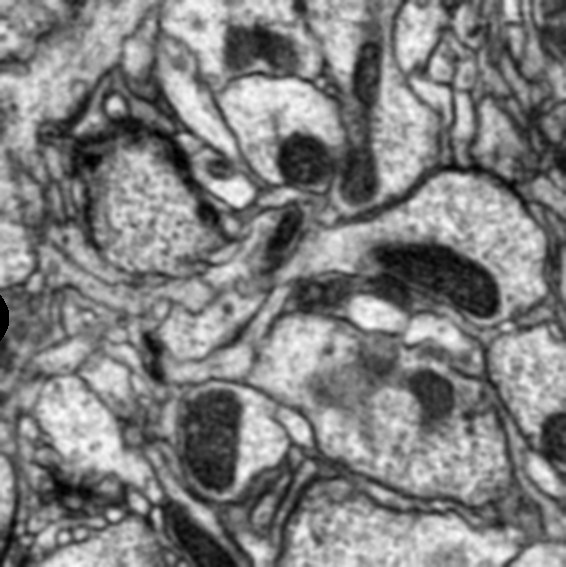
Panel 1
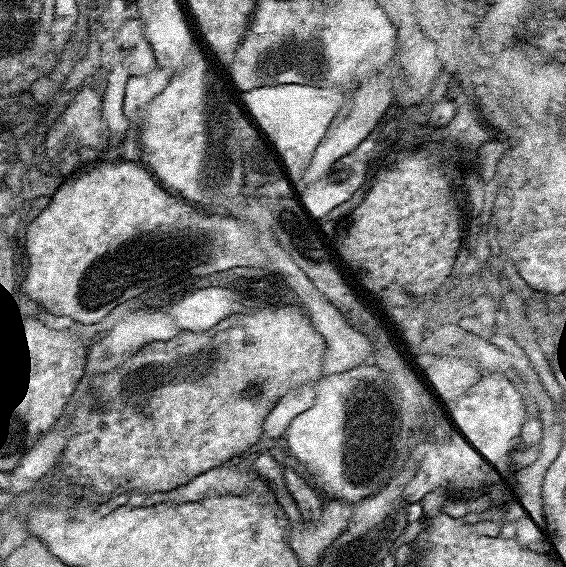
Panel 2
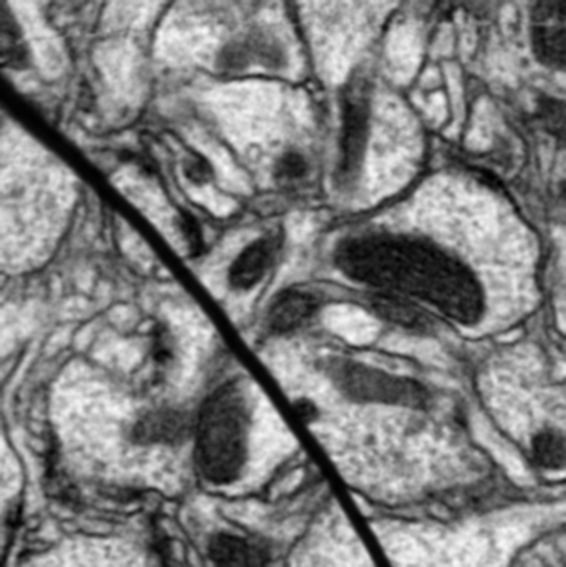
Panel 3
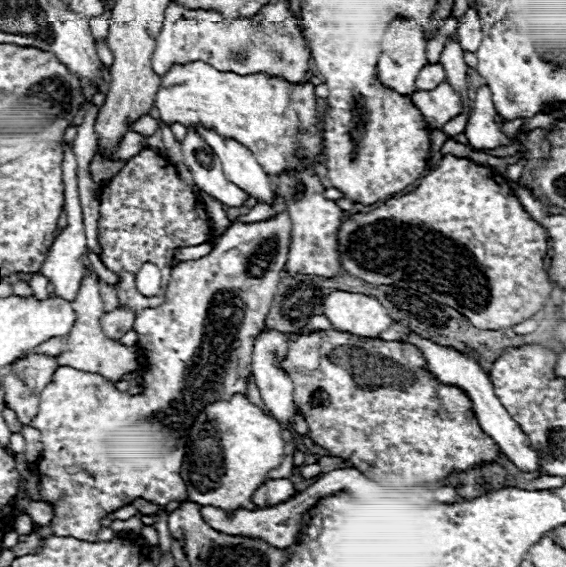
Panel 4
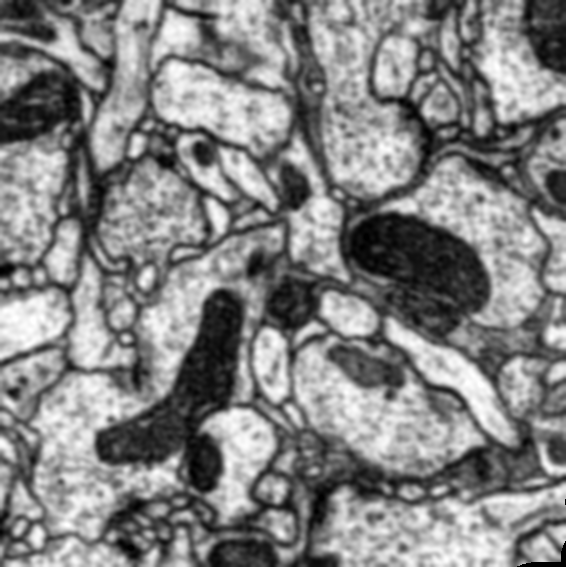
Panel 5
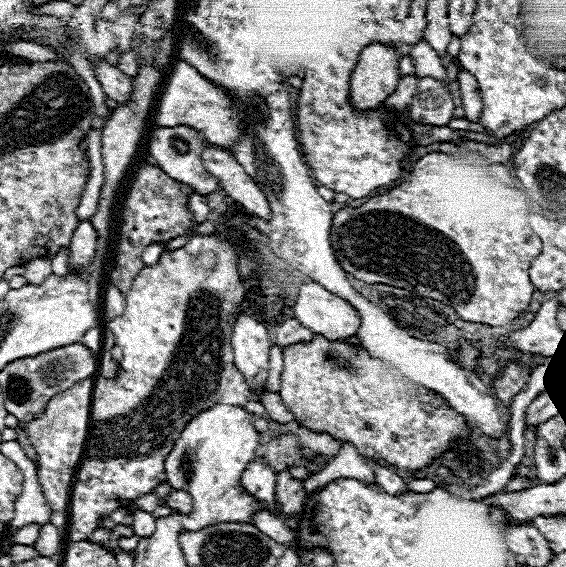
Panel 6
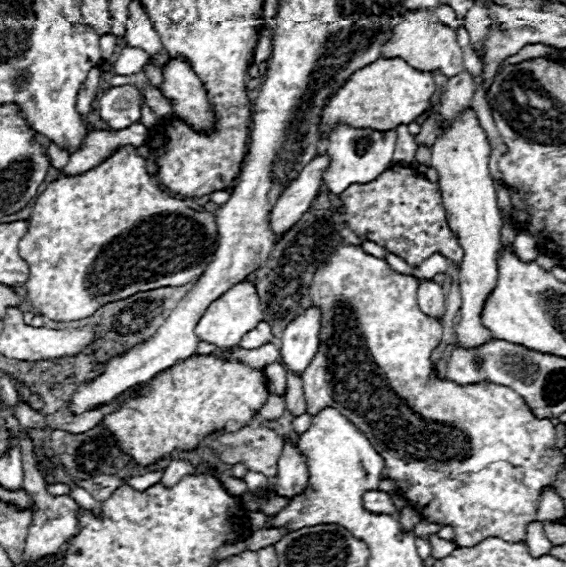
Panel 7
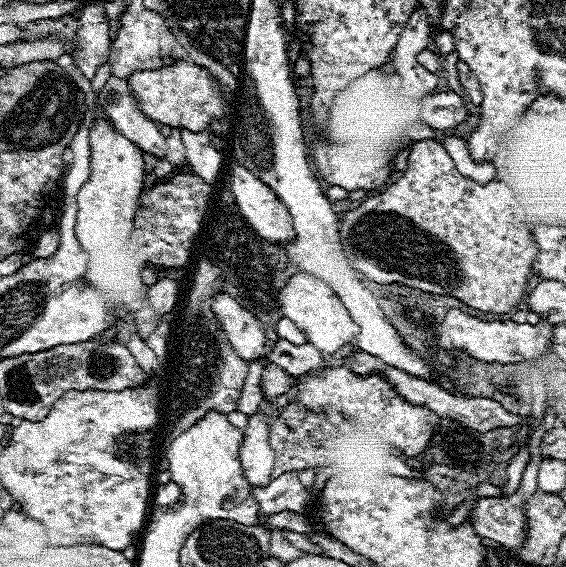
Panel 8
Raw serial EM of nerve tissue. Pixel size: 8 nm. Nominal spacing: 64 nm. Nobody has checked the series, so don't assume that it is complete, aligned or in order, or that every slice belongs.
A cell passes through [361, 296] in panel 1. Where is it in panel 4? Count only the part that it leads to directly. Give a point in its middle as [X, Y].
[358, 314]

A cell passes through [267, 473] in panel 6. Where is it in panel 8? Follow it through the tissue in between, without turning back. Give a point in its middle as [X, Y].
[256, 457]

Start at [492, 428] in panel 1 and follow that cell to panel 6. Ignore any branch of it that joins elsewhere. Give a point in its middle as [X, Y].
[331, 387]

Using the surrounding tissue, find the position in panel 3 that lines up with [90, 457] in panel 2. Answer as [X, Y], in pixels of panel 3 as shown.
[469, 470]

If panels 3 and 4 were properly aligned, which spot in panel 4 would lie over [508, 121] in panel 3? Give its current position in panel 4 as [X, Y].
[511, 118]

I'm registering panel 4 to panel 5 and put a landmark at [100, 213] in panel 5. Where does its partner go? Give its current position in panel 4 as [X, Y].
[100, 213]

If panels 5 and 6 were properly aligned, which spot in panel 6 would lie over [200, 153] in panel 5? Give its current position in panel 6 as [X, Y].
[177, 148]

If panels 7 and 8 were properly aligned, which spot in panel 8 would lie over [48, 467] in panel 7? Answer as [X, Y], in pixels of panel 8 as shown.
[513, 466]

